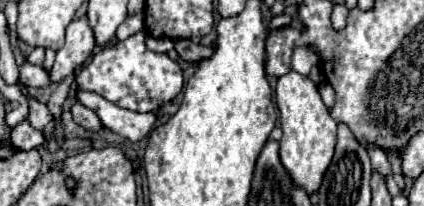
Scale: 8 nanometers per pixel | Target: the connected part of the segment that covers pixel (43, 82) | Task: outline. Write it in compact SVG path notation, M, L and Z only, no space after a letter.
M25 62L25 64L19 68L19 80L21 80L25 86L35 86L35 88L47 88L47 86L51 86L49 72L47 72L43 66L33 66L33 64L29 64L29 62Z

